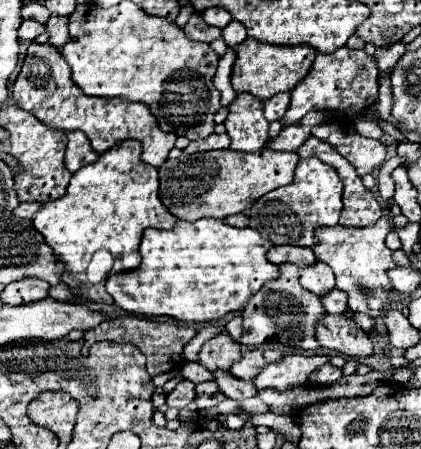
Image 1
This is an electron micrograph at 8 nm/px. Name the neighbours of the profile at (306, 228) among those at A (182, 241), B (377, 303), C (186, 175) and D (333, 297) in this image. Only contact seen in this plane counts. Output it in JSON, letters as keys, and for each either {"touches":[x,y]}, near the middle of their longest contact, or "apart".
{"A":{"touches":[262,235]},"B":{"touches":[320,227]},"C":{"touches":[279,186]},"D":"apart"}

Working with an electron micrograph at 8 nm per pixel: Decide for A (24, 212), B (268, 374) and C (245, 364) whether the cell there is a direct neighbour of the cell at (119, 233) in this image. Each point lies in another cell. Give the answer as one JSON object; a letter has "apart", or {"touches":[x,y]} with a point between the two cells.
{"A":{"touches":[37,212]},"B":"apart","C":"apart"}

